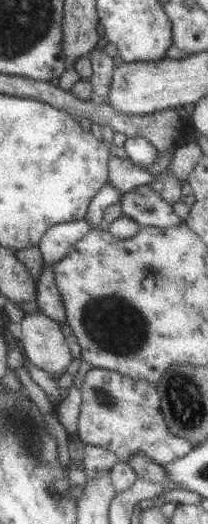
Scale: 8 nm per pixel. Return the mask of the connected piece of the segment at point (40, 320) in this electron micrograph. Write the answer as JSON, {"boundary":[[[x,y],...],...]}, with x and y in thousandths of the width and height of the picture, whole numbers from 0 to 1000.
{"boundary":[[[188,592],[115,597],[91,618],[91,658],[135,691],[236,714],[308,710],[351,685],[284,618]]]}

